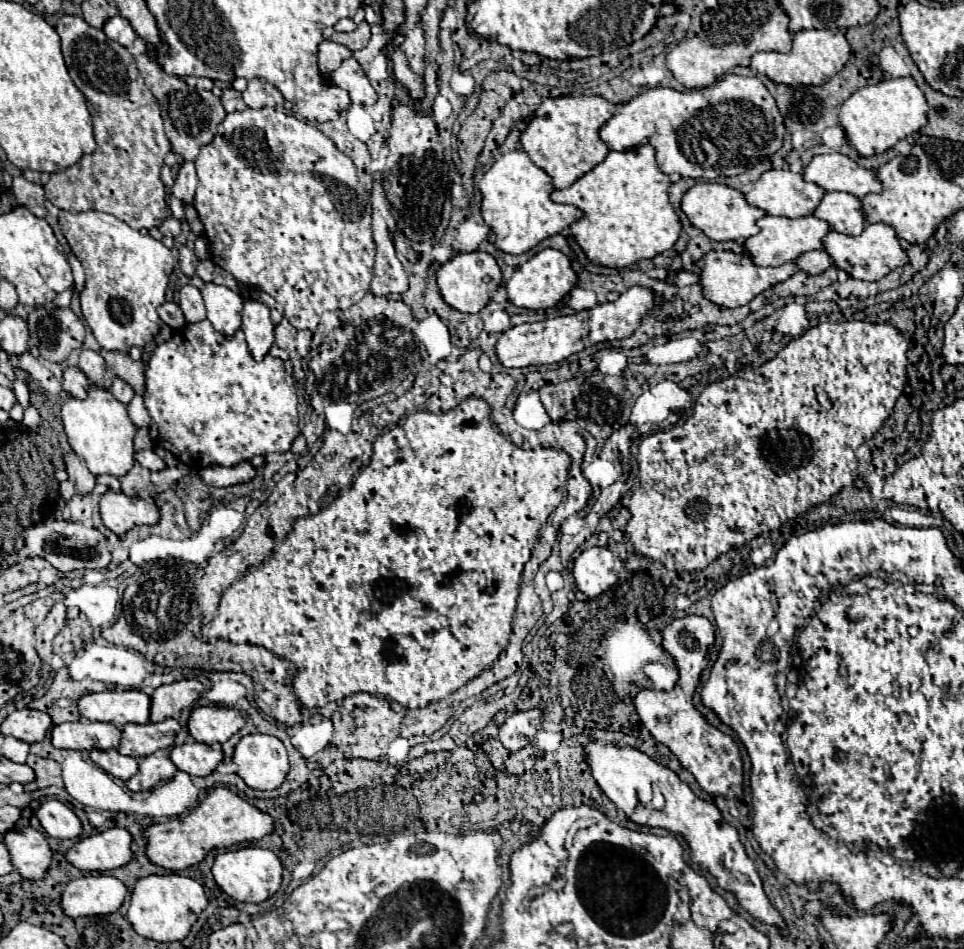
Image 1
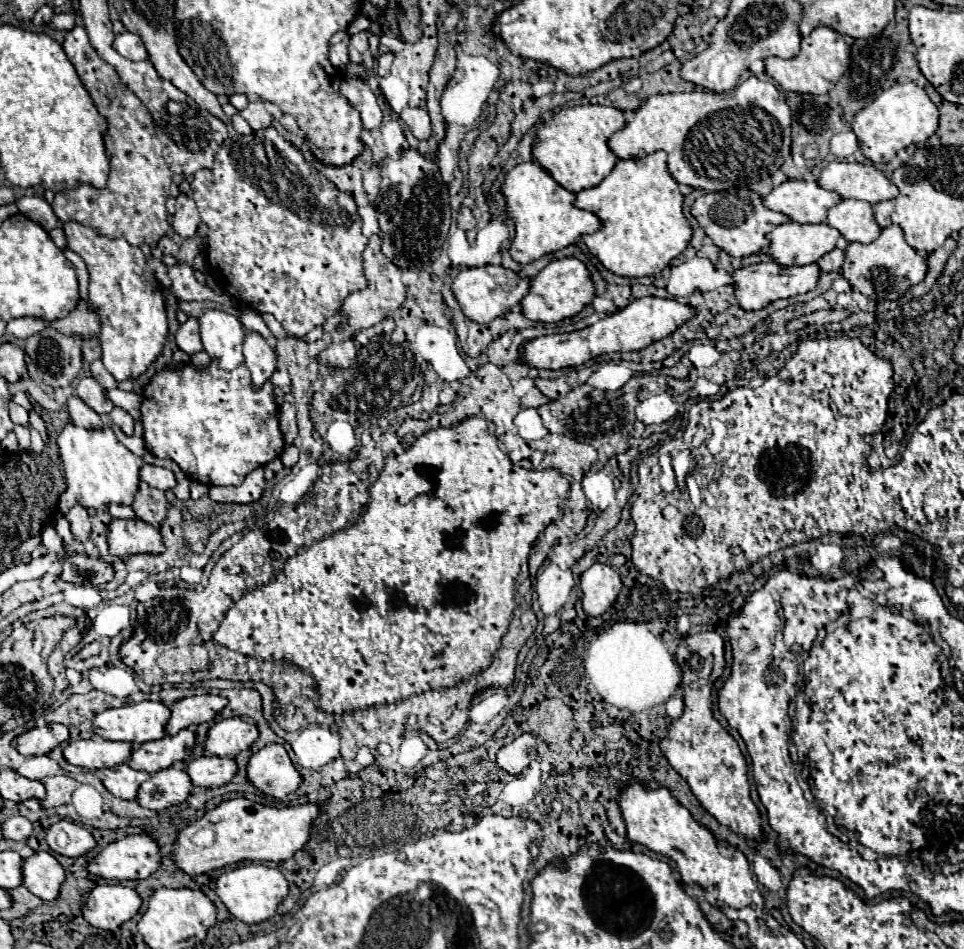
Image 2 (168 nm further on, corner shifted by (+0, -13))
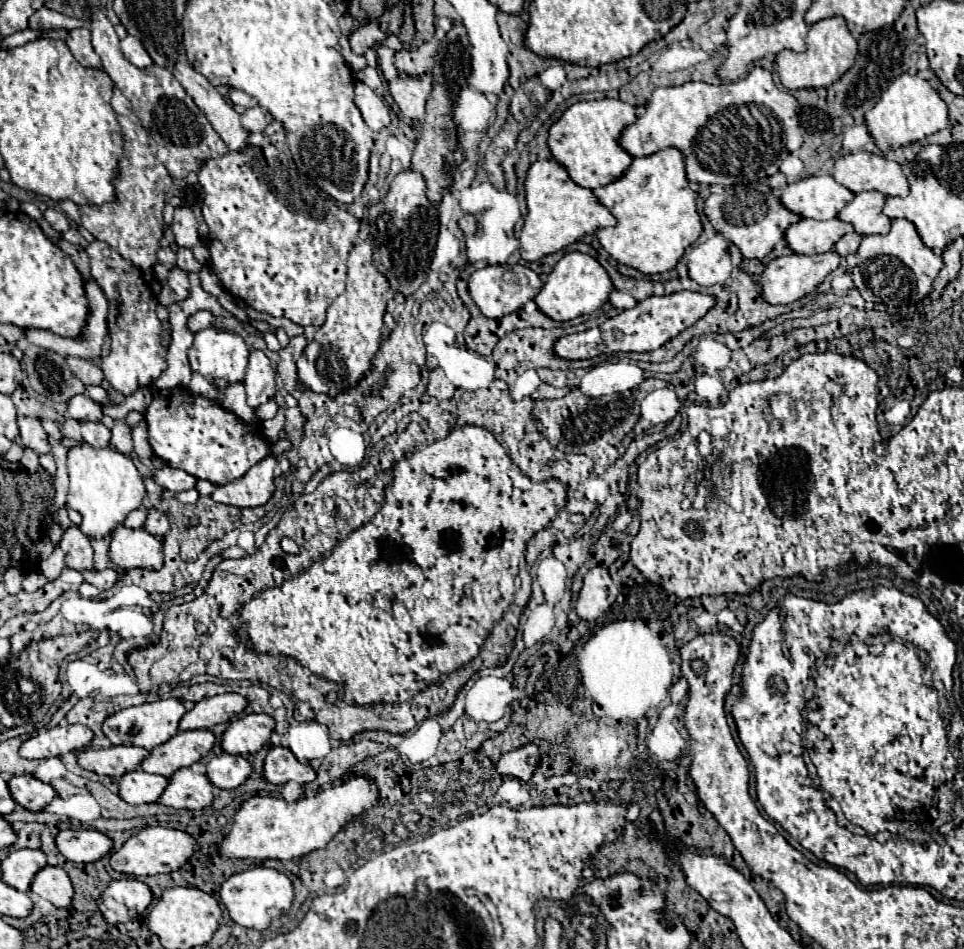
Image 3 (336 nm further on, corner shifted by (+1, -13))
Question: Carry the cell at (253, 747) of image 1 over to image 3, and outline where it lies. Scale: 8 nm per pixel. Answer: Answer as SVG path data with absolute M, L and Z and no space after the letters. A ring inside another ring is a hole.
M271 747L263 763L263 777L273 785L285 785L287 781L305 785L315 779L315 771L299 763L287 747Z

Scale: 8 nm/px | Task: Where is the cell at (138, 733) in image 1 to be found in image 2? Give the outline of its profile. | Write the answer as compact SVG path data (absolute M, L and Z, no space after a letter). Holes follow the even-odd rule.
M182 729L178 735L166 735L158 741L148 741L132 751L128 765L138 771L156 773L178 761L188 759L190 751L196 745L196 733Z

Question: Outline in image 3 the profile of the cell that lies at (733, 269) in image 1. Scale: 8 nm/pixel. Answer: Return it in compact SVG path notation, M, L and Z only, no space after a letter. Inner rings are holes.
M833 251L821 253L821 255L787 255L787 257L777 257L769 261L765 271L761 273L761 279L757 281L761 285L761 297L771 303L793 303L817 289L817 285L841 263L841 257L835 255Z

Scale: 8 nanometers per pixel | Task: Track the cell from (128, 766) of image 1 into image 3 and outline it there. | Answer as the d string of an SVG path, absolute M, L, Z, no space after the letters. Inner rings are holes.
M143 769L129 771L117 779L119 783L119 797L129 805L141 803L155 803L157 797L167 787L167 777L163 775L149 775Z

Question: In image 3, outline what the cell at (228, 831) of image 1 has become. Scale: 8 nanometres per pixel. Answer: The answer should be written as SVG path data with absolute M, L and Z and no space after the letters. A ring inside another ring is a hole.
M351 777L339 787L315 793L311 799L303 797L293 803L277 797L251 797L235 811L231 831L207 855L227 859L279 859L289 861L325 847L333 835L347 825L347 821L377 803L377 787L363 777Z

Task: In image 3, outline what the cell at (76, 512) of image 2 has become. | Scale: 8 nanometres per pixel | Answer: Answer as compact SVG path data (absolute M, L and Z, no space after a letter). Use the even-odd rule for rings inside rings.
M77 527L65 529L59 547L65 551L65 565L83 571L83 569L93 569L93 547L89 537Z

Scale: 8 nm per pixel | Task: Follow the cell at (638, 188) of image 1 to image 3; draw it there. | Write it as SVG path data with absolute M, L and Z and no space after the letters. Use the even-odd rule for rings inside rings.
M669 147L649 157L633 159L629 169L613 183L597 187L595 199L617 219L613 229L599 229L595 235L601 247L617 261L645 275L665 273L677 265L685 249L697 241L703 225L697 215L697 193L689 189L683 155Z

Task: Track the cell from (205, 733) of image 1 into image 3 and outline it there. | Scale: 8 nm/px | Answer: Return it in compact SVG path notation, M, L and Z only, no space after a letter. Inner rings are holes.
M265 713L243 715L225 729L221 737L221 749L229 755L251 757L269 741L273 727L275 721Z

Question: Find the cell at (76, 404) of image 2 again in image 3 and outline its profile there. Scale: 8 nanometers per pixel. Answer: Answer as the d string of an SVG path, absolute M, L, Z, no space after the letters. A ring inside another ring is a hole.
M79 421L83 441L93 447L107 447L111 441L111 431L101 421Z

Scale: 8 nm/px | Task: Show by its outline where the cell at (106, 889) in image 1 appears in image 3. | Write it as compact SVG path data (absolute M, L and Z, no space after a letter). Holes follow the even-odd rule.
M137 879L111 881L101 893L97 907L109 925L127 923L139 917L151 903L149 887Z

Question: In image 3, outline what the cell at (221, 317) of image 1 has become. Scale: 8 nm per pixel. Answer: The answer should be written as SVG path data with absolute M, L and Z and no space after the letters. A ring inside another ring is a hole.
M207 327L195 333L195 341L189 349L191 369L201 373L207 381L217 377L229 383L243 381L247 357L249 349L243 337L219 327Z

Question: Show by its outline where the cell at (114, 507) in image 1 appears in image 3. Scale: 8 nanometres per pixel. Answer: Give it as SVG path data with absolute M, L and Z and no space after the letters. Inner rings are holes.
M119 525L111 533L109 557L121 569L133 567L161 569L163 565L161 539L145 529L129 529Z

